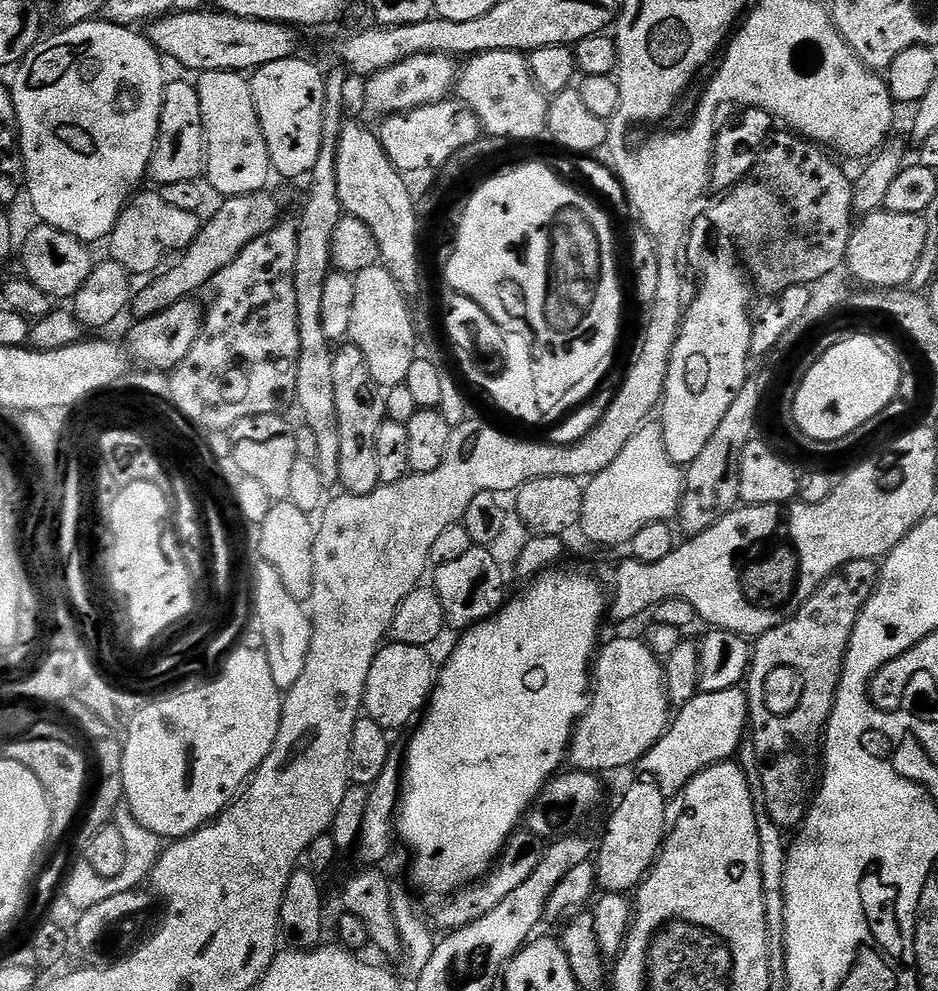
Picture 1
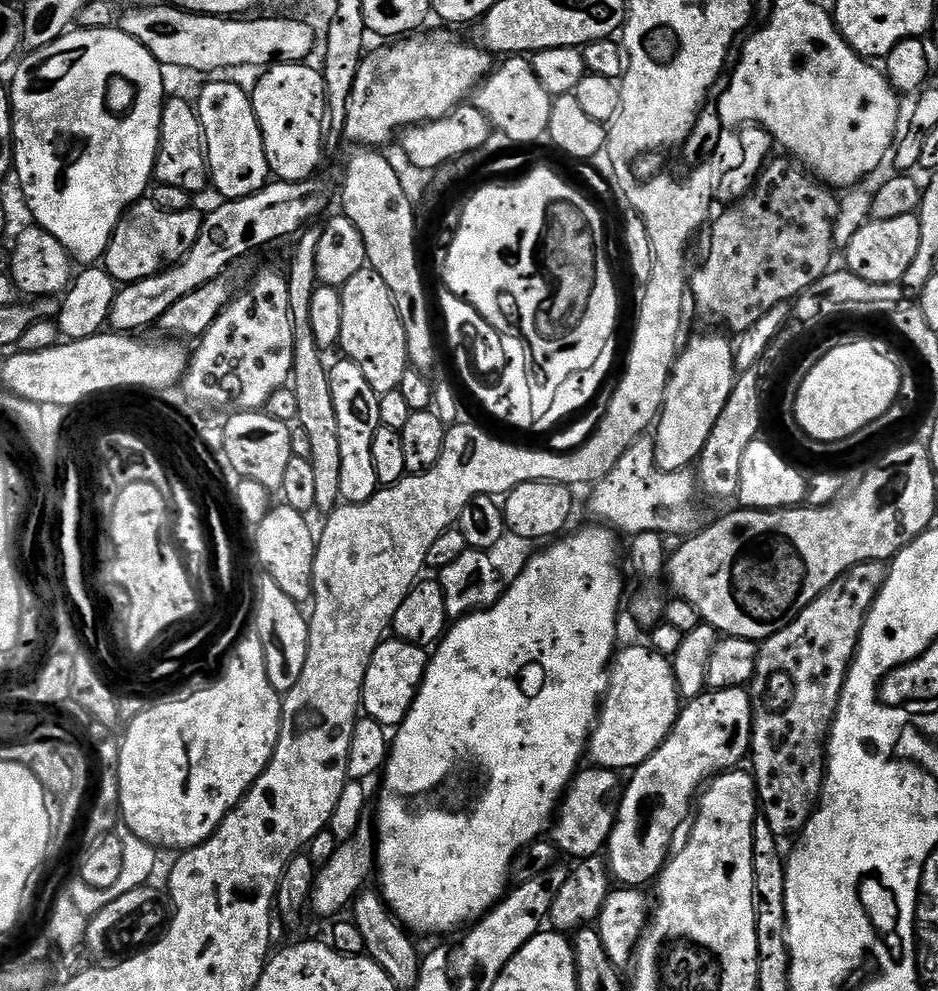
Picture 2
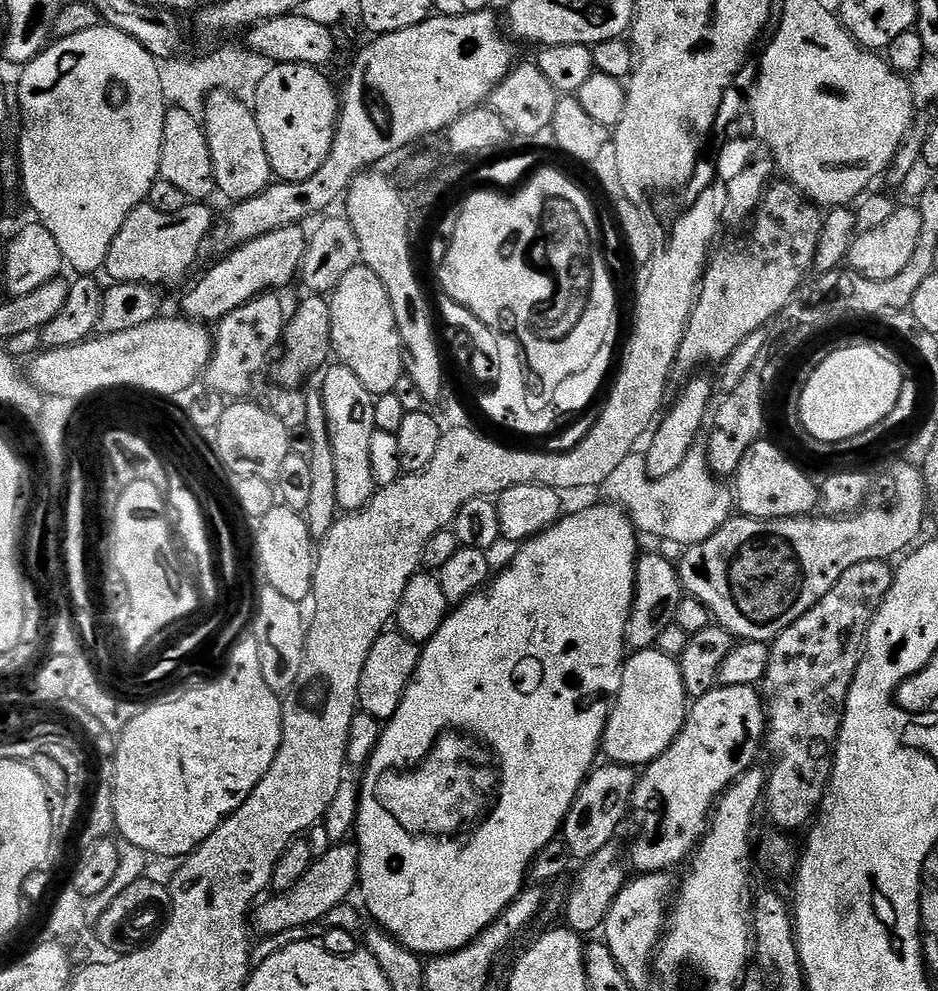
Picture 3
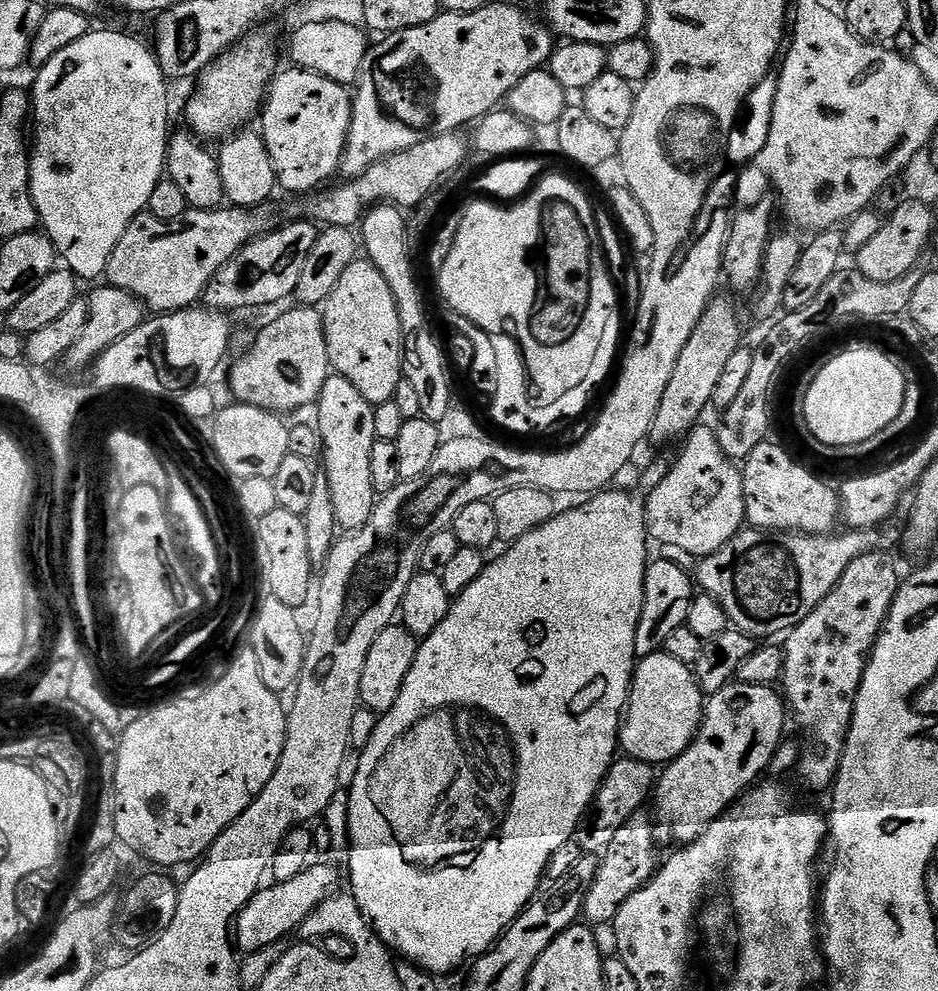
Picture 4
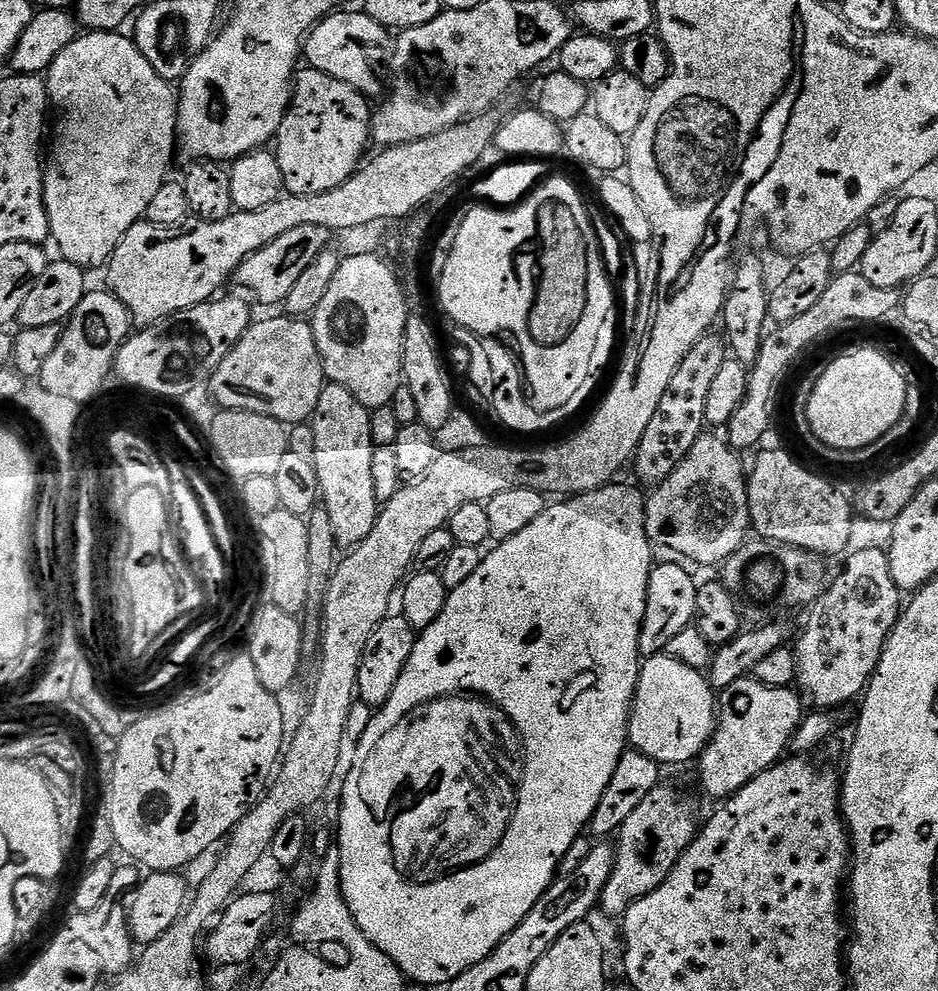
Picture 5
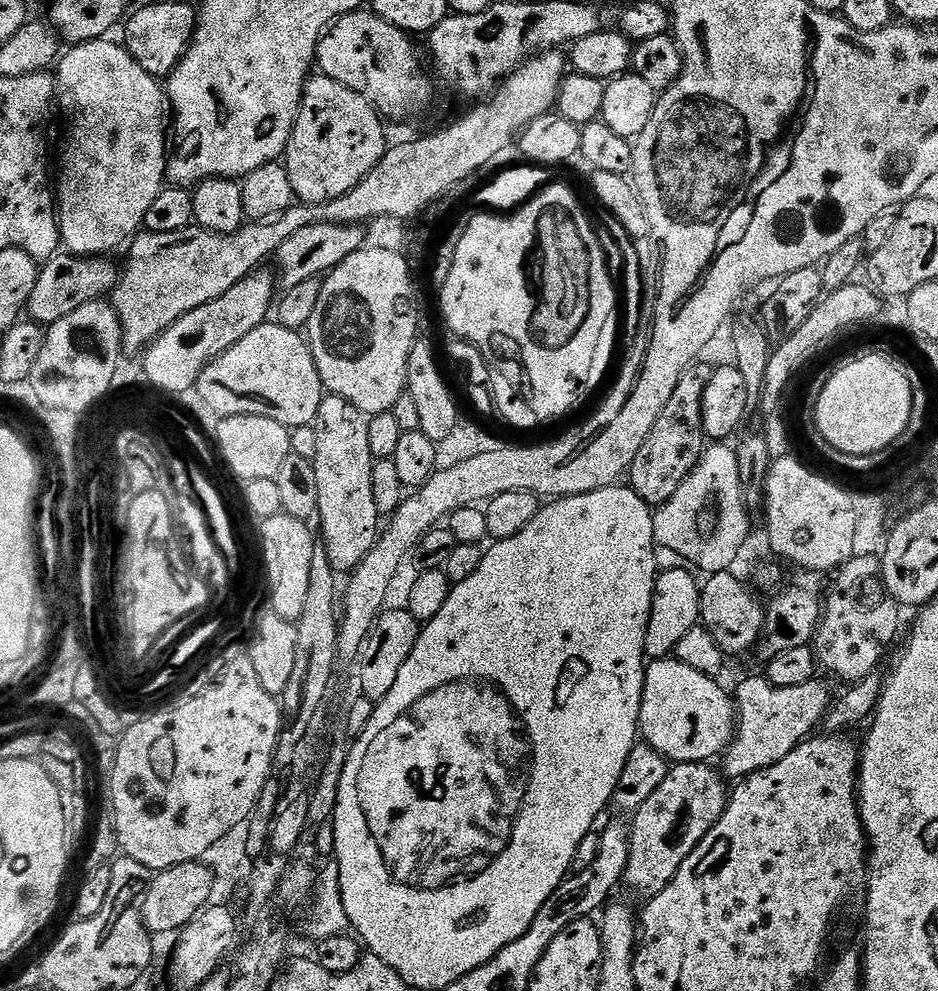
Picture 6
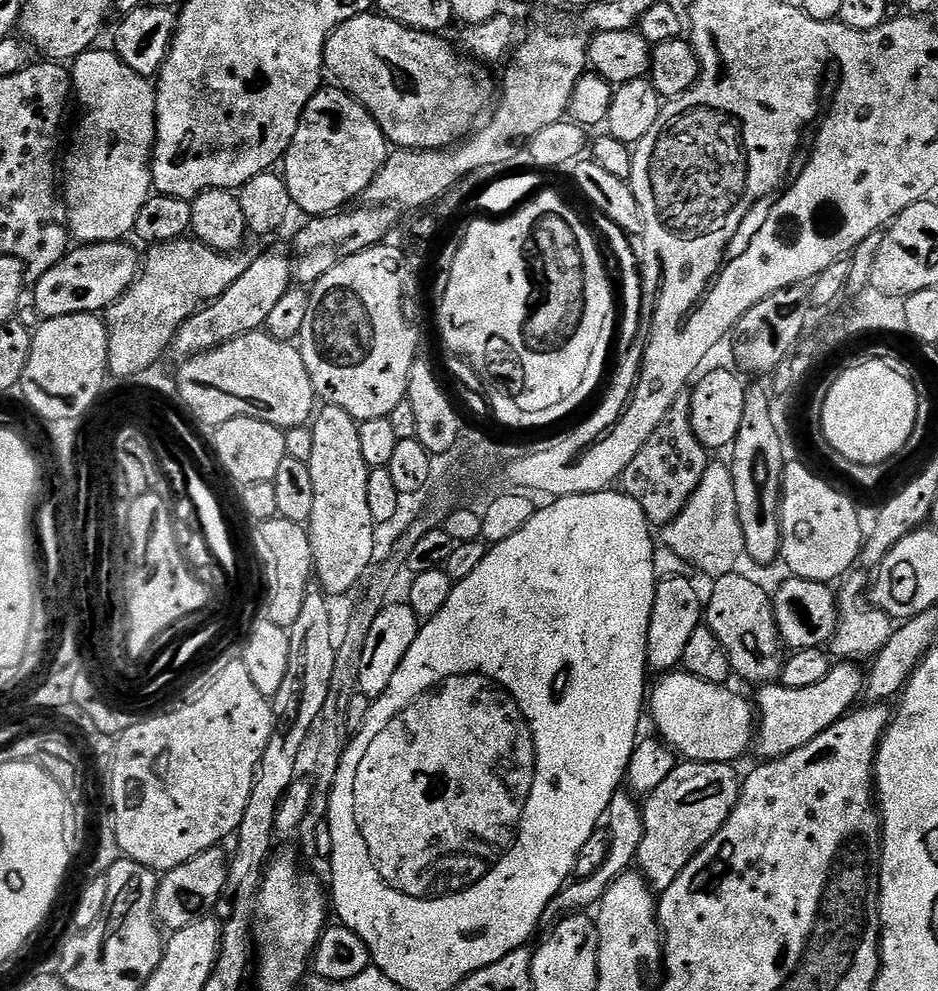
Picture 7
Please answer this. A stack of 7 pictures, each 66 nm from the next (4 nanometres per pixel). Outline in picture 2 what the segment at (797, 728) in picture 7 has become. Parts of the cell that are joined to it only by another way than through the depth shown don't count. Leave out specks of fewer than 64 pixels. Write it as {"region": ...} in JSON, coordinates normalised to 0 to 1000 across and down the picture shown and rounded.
{"region":[[[793,694],[752,696],[744,704],[732,707],[726,713],[706,753],[701,753],[701,757],[697,757],[697,761],[693,761],[689,769],[679,773],[673,780],[674,788],[664,792],[657,816],[657,828],[646,853],[646,871],[651,887],[658,893],[674,897],[686,897],[687,892],[698,889],[714,867],[719,856],[716,847],[728,834],[729,826],[730,831],[735,826],[744,800],[756,787],[763,786],[767,781],[788,776],[792,767],[794,770],[801,754],[802,704]]]}

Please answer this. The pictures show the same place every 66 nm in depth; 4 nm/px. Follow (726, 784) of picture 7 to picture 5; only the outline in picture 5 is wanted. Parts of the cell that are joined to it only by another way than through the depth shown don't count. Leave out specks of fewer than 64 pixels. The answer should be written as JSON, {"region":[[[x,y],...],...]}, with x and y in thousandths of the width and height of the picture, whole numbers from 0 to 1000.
{"region":[[[711,793],[693,797],[688,807],[677,815],[676,821],[663,829],[656,845],[657,873],[640,903],[639,919],[648,924],[664,925],[676,910],[701,898],[743,843],[742,815],[736,804]]]}

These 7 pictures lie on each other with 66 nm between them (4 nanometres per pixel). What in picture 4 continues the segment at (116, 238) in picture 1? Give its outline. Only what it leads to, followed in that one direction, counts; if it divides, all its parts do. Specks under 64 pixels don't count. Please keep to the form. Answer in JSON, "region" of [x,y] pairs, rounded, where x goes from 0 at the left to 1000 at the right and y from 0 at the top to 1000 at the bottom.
{"region":[[[236,208],[224,212],[201,210],[194,220],[184,222],[147,217],[134,228],[130,244],[126,244],[122,256],[117,256],[114,286],[134,293],[166,317],[206,310],[241,264],[295,229],[293,216],[281,213],[286,212]]]}

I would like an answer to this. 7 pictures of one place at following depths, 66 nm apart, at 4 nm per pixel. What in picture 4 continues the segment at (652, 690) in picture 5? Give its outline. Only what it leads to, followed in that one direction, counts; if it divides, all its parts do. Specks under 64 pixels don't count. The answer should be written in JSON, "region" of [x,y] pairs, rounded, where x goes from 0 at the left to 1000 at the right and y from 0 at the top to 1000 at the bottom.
{"region":[[[705,656],[686,663],[674,680],[674,696],[661,733],[661,750],[666,764],[696,773],[711,773],[736,753],[746,736],[753,703],[742,691],[739,675],[714,664]]]}

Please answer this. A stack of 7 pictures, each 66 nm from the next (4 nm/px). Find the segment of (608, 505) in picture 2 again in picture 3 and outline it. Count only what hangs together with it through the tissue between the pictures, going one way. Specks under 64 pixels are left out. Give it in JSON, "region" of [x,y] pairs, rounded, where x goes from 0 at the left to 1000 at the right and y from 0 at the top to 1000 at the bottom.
{"region":[[[743,446],[731,458],[727,470],[705,484],[694,484],[686,459],[668,460],[642,489],[651,508],[671,518],[679,538],[700,541],[716,549],[737,551],[753,547],[775,525],[783,521],[783,496],[771,483],[764,482],[755,470],[755,457],[749,447]]]}

